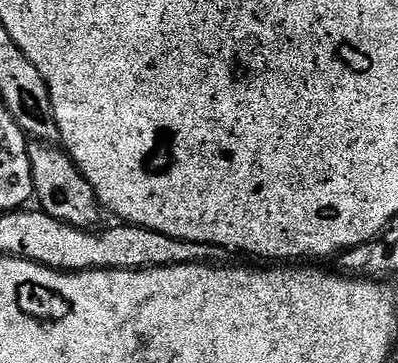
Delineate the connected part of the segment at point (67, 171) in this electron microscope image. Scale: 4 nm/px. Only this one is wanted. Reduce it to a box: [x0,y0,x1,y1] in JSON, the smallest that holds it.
[29,143,103,229]

